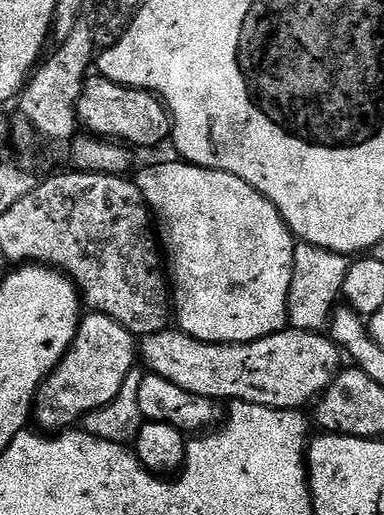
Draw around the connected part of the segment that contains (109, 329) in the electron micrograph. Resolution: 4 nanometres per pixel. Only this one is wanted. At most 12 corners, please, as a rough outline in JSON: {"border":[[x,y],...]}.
{"border":[[80,318],[35,395],[40,432],[74,428],[121,393],[137,339]]}

